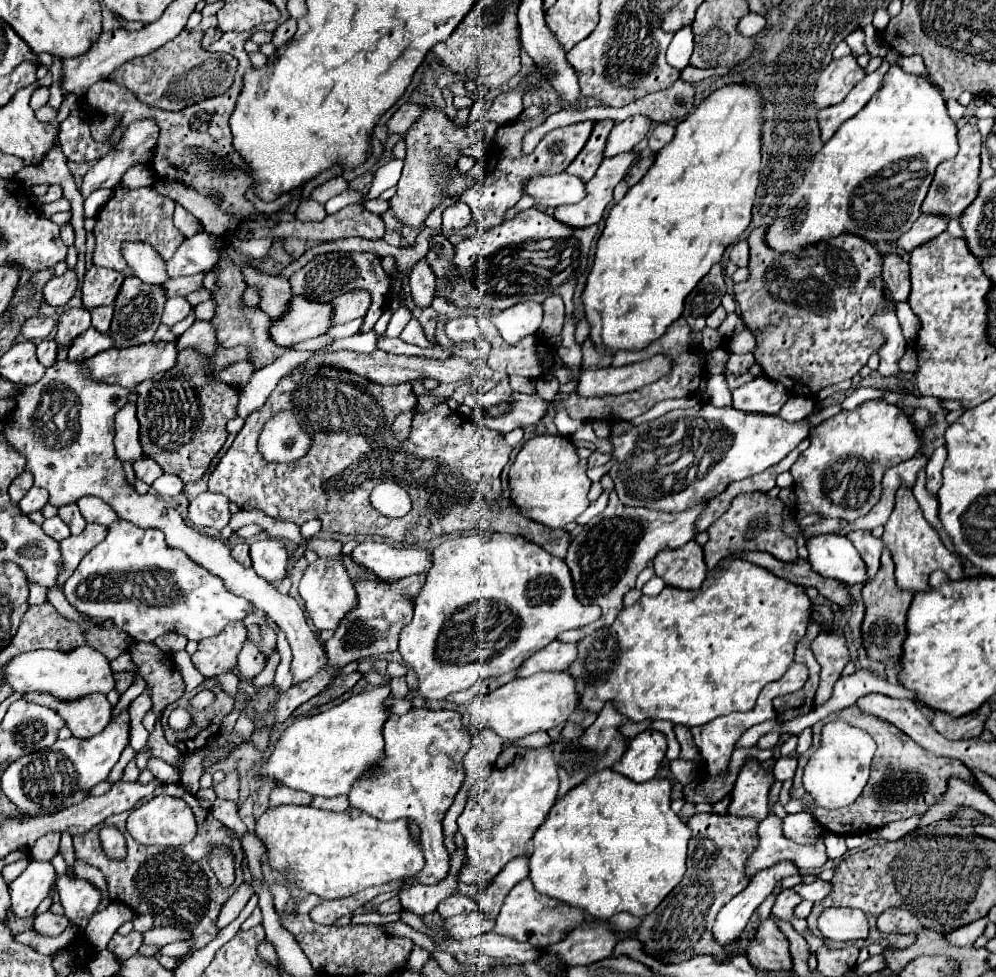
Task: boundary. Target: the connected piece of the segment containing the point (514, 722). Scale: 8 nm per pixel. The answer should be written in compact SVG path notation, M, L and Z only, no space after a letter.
M566 670L538 672L528 678L516 678L492 694L480 696L468 704L468 718L480 728L492 728L504 740L518 740L532 732L548 732L566 722L578 708L578 690L574 676Z

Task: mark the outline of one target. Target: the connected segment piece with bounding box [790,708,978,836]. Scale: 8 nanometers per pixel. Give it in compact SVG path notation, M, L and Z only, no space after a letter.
M846 708L838 714L832 714L830 720L844 720L852 726L862 728L878 744L876 754L874 754L874 762L872 762L872 768L870 768L870 780L864 786L864 792L850 806L834 810L814 806L812 796L804 790L802 785L804 766L808 764L808 754L798 756L798 768L796 768L794 786L790 790L790 796L800 800L804 804L804 808L822 824L822 828L826 828L832 834L848 836L850 832L866 832L866 830L882 828L882 826L886 826L890 822L896 822L896 820L906 820L914 814L924 814L930 806L938 804L944 798L946 788L948 788L948 778L952 778L952 776L964 778L964 780L974 782L978 786L974 774L962 762L958 762L954 758L934 756L934 754L922 750L922 746L918 746L910 736L902 734L902 730L898 730L890 722L878 720L874 716L860 714L860 710L856 710L856 708Z

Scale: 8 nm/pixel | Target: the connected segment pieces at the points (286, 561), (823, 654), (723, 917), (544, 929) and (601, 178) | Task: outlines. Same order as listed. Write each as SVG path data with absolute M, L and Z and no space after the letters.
M274 538L256 540L250 546L250 558L256 574L260 574L270 584L284 580L290 572L290 556L280 540Z
M838 628L822 630L818 634L818 638L812 642L812 650L814 650L818 664L822 666L820 686L818 686L816 696L814 696L814 706L820 706L830 698L832 688L834 688L836 680L840 678L842 668L846 666L846 662L850 658L848 658L846 640L842 636L842 630L838 630Z
M782 860L766 870L756 872L754 878L750 878L748 886L736 894L718 914L714 924L714 938L718 938L722 944L736 940L746 928L754 910L768 898L768 894L772 894L776 882L794 874L798 874L798 866L794 866L790 860Z
M530 878L518 882L510 894L504 900L504 906L496 918L496 926L494 932L500 936L510 936L518 942L528 942L534 948L548 948L552 944L558 944L560 940L564 940L576 926L580 926L586 920L586 912L578 910L574 906L568 906L566 902L558 902L556 898L538 894L534 884L530 882Z
M624 152L612 158L604 158L594 178L588 180L586 184L588 188L586 198L572 206L558 206L554 218L574 228L598 224L604 216L606 206L612 202L614 186L626 176L628 168L636 162L636 158L638 158L636 152Z

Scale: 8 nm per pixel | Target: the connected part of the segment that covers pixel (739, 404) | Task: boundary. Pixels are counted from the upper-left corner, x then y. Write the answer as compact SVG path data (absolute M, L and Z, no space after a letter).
M766 376L742 384L732 392L732 396L734 396L734 408L766 414L778 414L778 410L788 400L788 392L784 388L776 388L776 382Z

